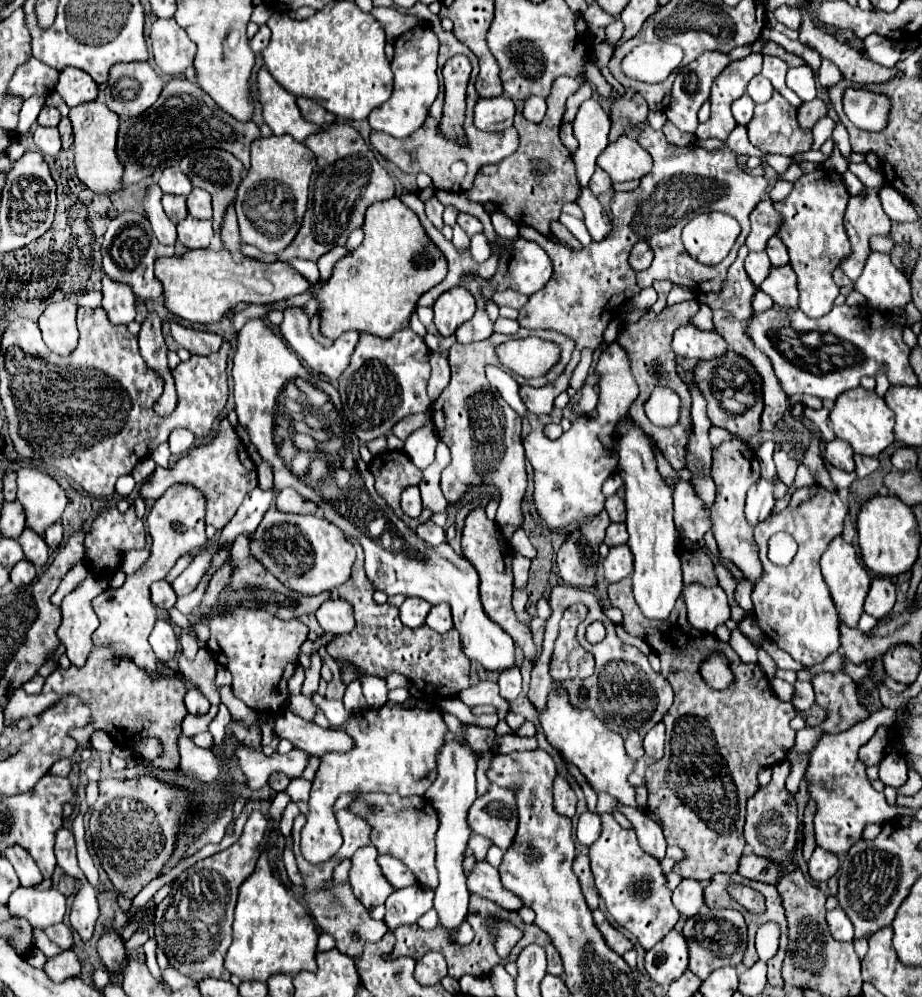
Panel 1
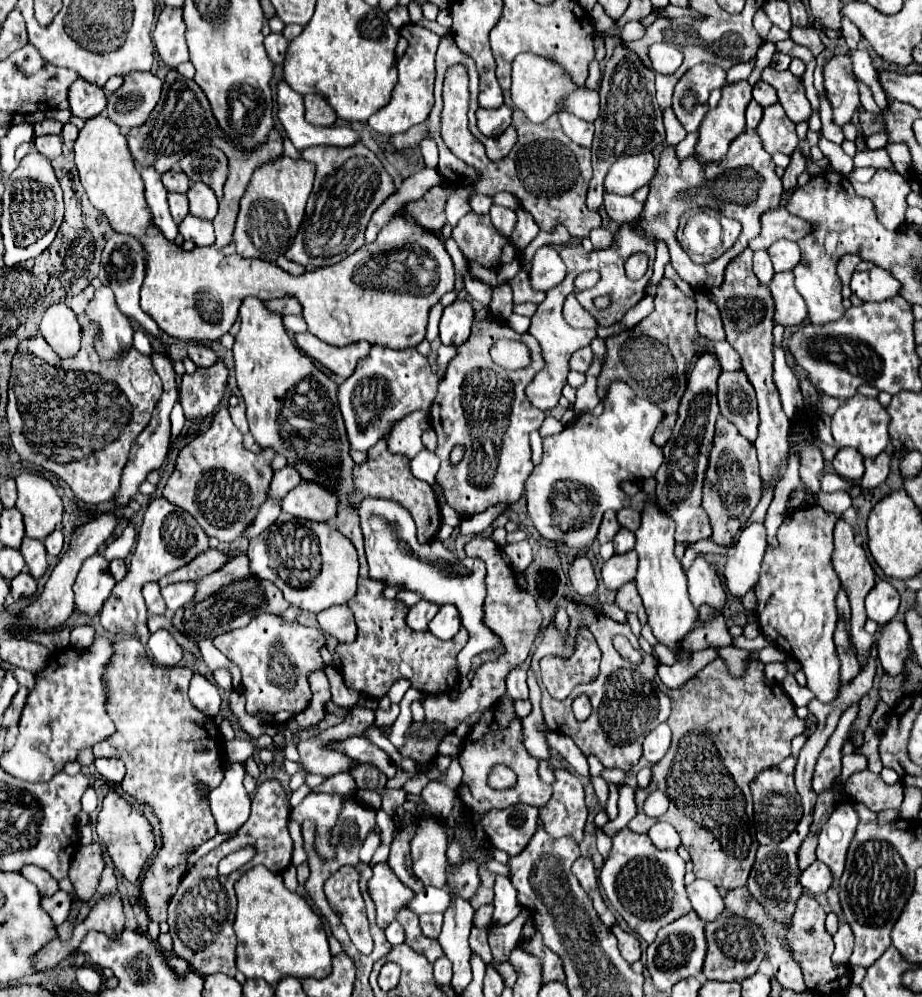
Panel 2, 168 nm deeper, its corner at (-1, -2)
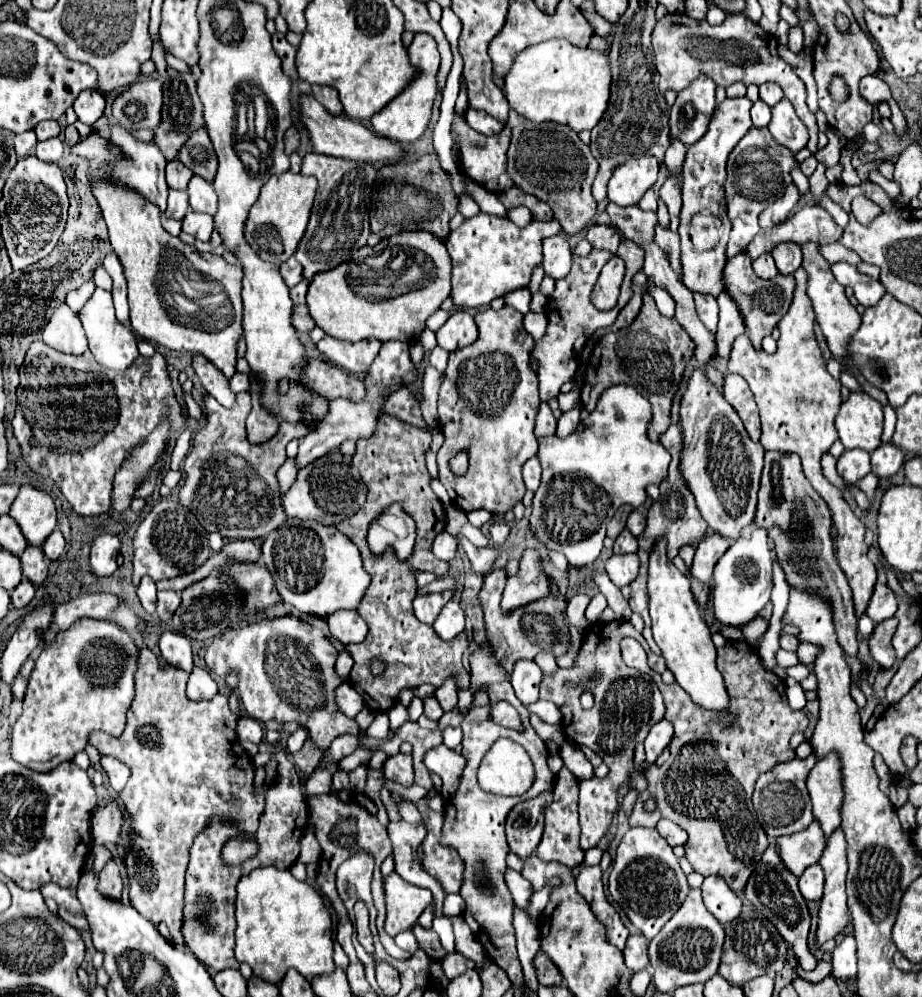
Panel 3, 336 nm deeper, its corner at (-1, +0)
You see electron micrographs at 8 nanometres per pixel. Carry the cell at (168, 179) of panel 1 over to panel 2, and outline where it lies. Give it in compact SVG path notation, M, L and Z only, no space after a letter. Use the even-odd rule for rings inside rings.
M173 168L173 170L167 170L163 174L163 186L169 190L169 192L181 192L185 194L189 190L189 178L187 174L183 174L181 170Z

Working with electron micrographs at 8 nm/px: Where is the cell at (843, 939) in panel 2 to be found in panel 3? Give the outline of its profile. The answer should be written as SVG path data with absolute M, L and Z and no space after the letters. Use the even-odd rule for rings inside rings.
M853 934L843 936L843 940L833 948L833 972L831 976L837 980L849 978L857 974L857 956L855 956L855 938Z

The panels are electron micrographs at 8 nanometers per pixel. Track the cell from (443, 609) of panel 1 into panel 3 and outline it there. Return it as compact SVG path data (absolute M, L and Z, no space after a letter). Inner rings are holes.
M451 600L451 602L445 604L445 608L437 616L433 628L439 634L439 638L443 638L443 640L453 640L459 632L463 632L463 628L465 628L465 612L461 610L457 600Z

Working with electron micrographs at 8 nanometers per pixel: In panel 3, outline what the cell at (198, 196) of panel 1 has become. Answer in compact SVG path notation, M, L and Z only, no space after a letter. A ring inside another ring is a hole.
M193 176L189 180L187 194L189 194L191 210L215 216L215 212L217 212L217 196L215 196L215 190L213 190L213 184L203 180L201 176Z

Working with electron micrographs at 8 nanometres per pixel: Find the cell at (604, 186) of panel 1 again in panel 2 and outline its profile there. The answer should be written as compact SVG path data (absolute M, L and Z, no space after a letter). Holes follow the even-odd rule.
M607 192L603 206L605 206L609 218L613 222L617 222L619 226L631 224L633 228L637 228L639 216L643 212L643 204L635 202L633 196L617 196L617 194L609 194Z

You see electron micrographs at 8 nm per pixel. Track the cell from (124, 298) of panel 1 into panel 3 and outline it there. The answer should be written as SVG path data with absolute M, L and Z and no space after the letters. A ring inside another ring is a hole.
M97 288L93 292L93 296L87 300L87 304L81 308L79 318L81 318L81 324L83 324L87 340L89 340L89 350L103 368L127 370L135 362L135 358L139 356L139 352L137 352L137 336L135 336L135 332L131 328L117 322L113 302L111 302L111 292Z

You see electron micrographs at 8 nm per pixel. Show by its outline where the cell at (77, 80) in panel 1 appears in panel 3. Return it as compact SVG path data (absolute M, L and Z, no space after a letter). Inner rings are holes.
M85 90L73 102L73 110L83 124L91 126L101 118L101 114L105 110L105 98L99 90Z

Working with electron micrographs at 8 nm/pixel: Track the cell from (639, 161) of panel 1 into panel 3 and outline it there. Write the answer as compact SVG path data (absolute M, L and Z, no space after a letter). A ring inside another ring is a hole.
M653 156L627 160L613 172L607 184L609 200L619 206L637 204L641 196L657 182L657 172L659 162Z

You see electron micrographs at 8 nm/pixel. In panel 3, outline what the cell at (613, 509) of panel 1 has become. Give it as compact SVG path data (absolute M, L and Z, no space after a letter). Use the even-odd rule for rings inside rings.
M637 510L631 512L627 518L627 530L631 530L635 536L639 536L643 532L643 528L645 528L645 516L639 514Z

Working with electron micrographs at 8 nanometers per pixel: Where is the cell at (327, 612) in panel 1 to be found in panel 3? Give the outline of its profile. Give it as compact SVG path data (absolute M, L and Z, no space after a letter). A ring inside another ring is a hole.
M289 518L281 528L273 530L263 540L261 558L271 572L275 588L283 602L293 604L297 610L305 614L315 614L319 618L327 618L331 614L327 618L327 624L333 638L337 638L341 644L365 640L367 624L361 620L355 608L359 606L359 600L363 598L371 578L363 570L361 556L355 544L335 526Z

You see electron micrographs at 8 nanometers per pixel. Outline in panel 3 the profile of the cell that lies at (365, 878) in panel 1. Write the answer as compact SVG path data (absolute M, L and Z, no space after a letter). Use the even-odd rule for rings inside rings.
M391 872L383 878L385 888L385 932L395 936L401 930L411 928L417 922L421 912L433 900L433 894L425 888L415 888L407 884L399 874Z

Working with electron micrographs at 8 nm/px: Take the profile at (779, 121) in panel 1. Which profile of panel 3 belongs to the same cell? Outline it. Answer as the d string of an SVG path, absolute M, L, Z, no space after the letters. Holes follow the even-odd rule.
M783 98L779 104L771 108L773 118L771 124L767 126L771 136L775 138L777 144L787 146L791 152L799 152L807 144L807 128L805 124L797 118L795 110L791 108L791 102Z

